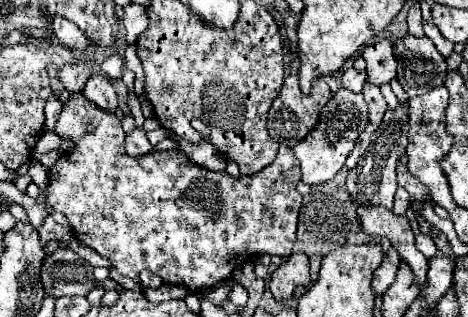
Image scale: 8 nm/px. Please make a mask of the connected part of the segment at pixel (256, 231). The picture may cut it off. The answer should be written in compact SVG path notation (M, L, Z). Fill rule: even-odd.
M80 93L70 95L70 101L62 107L60 119L56 123L56 133L60 133L62 137L72 139L76 143L76 149L70 151L70 153L64 153L54 163L54 167L48 171L48 179L50 179L50 183L48 183L48 201L54 207L54 211L60 211L60 213L64 213L68 217L68 221L72 225L72 231L78 237L78 241L88 245L90 249L94 249L102 257L110 259L114 263L114 267L122 275L138 281L140 271L148 269L148 271L158 275L168 285L182 285L190 293L202 293L202 289L210 289L216 283L220 283L222 279L226 279L236 269L238 263L250 259L252 255L268 253L268 255L288 257L292 253L292 245L294 245L294 239L296 239L298 209L302 205L302 195L296 191L296 185L300 181L300 165L296 163L296 157L292 155L292 149L280 147L276 159L266 169L262 169L256 175L248 175L248 177L240 177L240 179L234 179L228 173L214 173L214 171L208 171L204 167L198 167L192 161L188 161L188 157L182 151L178 151L178 149L176 151L154 151L154 153L148 153L148 155L142 155L142 157L134 159L134 157L128 157L126 151L124 151L124 131L122 131L122 125L118 121L118 117L116 115L108 115L106 111L100 111L98 107L92 107L92 103L88 103L88 99L84 99L84 95L80 95ZM88 123L94 125L94 133L84 133Z

